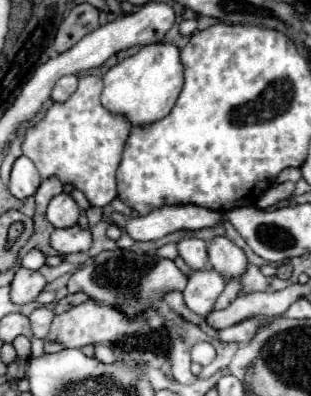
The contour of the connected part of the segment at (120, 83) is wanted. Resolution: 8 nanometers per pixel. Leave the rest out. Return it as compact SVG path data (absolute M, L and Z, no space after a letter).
M155 43L155 45L141 47L137 55L127 57L125 61L111 67L105 73L103 83L105 83L105 87L103 87L103 95L101 95L101 105L105 109L109 109L113 115L125 117L133 127L153 125L155 121L161 121L163 117L169 115L169 111L173 109L175 99L179 97L179 91L183 87L183 65L179 59L179 49L175 45L167 45L167 43Z

